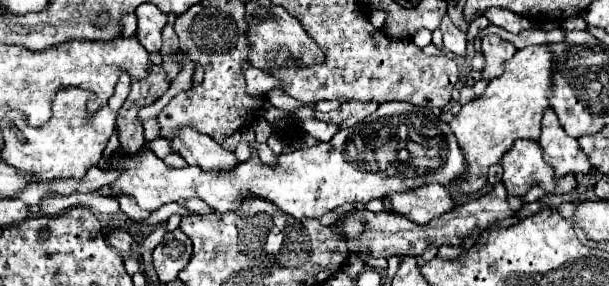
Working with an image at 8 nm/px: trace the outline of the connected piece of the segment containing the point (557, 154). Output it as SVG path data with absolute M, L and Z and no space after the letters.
M545 110L541 138L537 142L543 148L545 162L555 170L557 178L567 174L589 174L593 170L587 156L581 152L577 138L571 138L563 130L553 110Z

